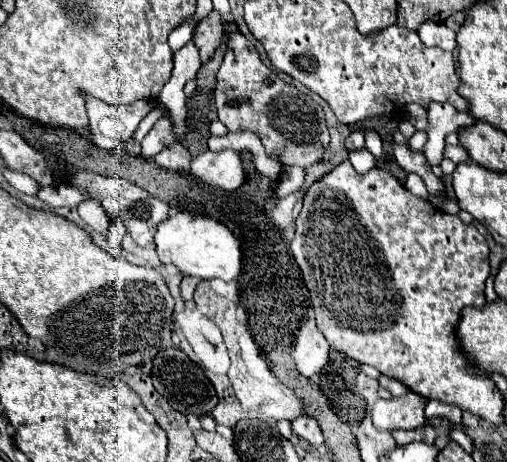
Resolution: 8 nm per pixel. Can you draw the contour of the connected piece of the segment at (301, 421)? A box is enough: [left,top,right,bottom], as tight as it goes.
[292,416,324,445]

